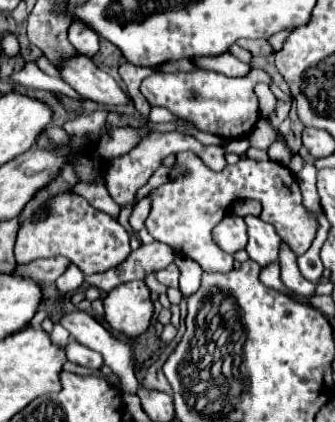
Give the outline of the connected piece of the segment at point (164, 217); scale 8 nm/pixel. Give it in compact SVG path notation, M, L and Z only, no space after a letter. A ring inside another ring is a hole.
M188 151L176 155L176 167L182 171L180 177L150 191L152 211L146 219L146 229L156 241L196 261L206 273L228 273L234 265L232 255L224 253L212 241L210 233L236 199L258 199L262 203L259 217L273 225L296 255L306 253L316 237L316 219L302 207L298 179L288 167L274 161L252 161L242 157L236 165L226 165L224 171L214 173Z

